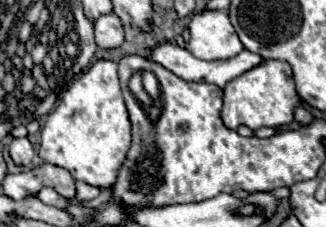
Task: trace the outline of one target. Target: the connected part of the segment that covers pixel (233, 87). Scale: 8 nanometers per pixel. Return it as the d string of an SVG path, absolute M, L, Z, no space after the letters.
M264 60L256 68L236 76L224 86L224 106L222 106L222 122L226 128L236 130L238 126L248 126L252 130L262 126L284 126L290 124L294 108L300 104L300 98L294 88L292 68L282 60Z

